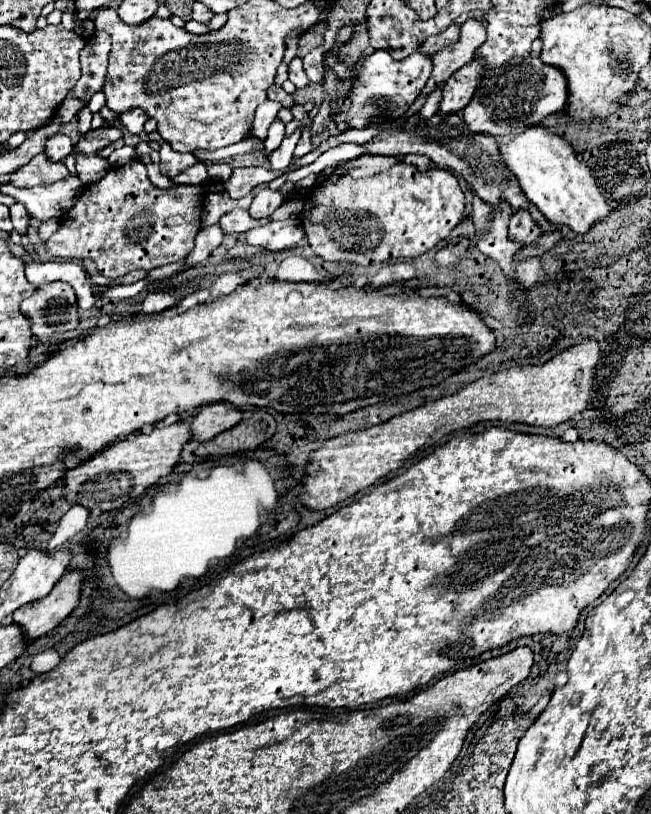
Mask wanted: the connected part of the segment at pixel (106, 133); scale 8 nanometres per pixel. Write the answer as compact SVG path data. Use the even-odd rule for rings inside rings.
M104 125L100 129L90 129L82 139L80 143L76 145L76 151L80 153L98 153L100 149L108 147L110 143L122 139L122 131L116 129L114 125Z

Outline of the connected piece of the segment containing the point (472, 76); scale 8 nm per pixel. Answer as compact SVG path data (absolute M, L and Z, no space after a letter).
M472 61L464 67L460 67L442 87L442 99L440 99L440 107L438 107L438 115L452 115L462 111L472 95L474 89L482 77L482 61Z

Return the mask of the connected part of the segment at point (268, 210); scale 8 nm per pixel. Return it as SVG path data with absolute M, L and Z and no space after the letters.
M262 189L262 191L254 197L254 201L252 201L252 205L250 205L248 211L250 211L252 219L266 219L266 217L270 217L282 203L284 203L284 197L280 195L280 191Z

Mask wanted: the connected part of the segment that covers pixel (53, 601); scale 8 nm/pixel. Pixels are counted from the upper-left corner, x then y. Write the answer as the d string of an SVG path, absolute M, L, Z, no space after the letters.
M66 571L62 579L56 583L56 587L44 599L26 603L20 609L16 609L12 621L18 627L22 627L24 637L28 641L36 641L38 637L58 627L78 605L80 585L82 585L82 573Z

